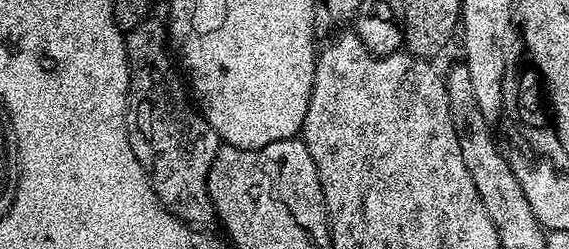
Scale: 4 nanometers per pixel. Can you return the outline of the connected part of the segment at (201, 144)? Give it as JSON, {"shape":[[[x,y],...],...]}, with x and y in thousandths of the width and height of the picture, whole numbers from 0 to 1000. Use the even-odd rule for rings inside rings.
{"shape":[[[258,64],[243,100],[228,108],[220,161],[228,277],[221,510],[232,610],[264,719],[271,783],[297,859],[308,859],[320,892],[343,916],[369,916],[369,904],[378,904],[380,863],[362,727],[387,582],[383,534],[344,438],[323,341],[322,301],[309,265],[306,285],[299,253],[293,92],[286,76],[283,88],[271,64]]]}

